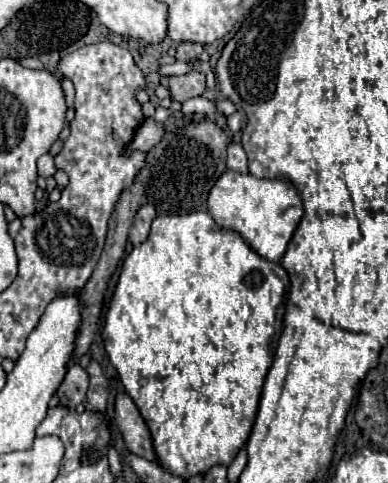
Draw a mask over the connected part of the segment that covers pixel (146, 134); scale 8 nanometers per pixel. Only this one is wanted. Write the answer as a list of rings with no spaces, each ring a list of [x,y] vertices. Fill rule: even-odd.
[[[147,117],[147,119],[139,125],[139,129],[137,129],[133,141],[129,144],[129,148],[147,152],[153,145],[157,145],[157,143],[163,139],[163,135],[165,135],[165,125],[153,121],[151,117]]]

